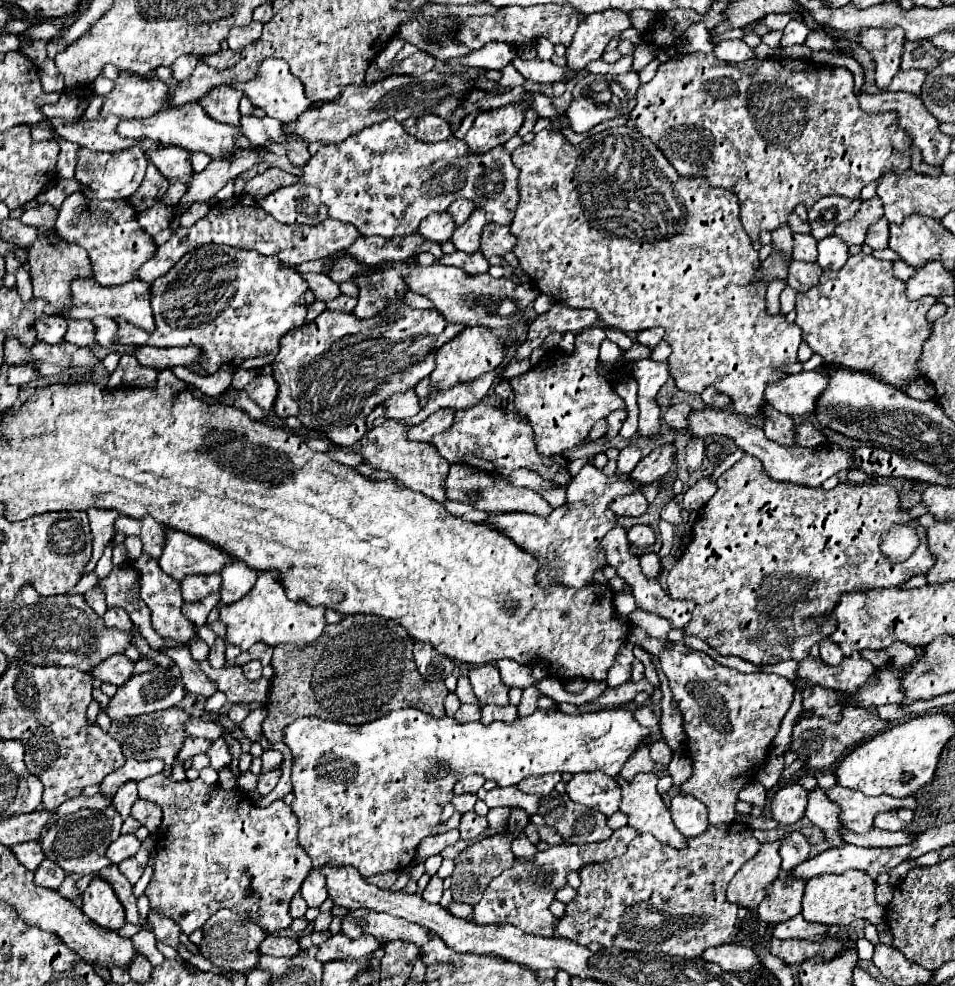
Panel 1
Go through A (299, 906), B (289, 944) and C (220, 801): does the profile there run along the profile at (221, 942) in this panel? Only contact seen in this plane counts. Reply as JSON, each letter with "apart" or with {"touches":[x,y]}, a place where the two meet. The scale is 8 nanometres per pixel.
{"A":"apart","B":{"touches":[261,943]},"C":{"touches":[238,915]}}

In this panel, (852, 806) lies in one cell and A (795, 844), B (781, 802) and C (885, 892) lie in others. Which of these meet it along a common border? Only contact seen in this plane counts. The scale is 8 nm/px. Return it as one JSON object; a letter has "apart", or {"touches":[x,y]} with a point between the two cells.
{"A":"apart","B":"apart","C":"apart"}

